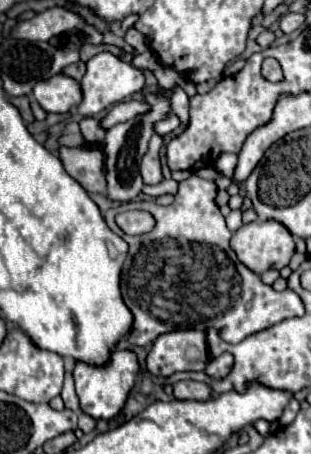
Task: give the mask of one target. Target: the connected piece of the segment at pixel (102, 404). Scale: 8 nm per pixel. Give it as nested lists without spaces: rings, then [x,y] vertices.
[[[114,349],[104,365],[86,365],[84,361],[78,361],[74,369],[74,381],[76,381],[76,393],[80,397],[80,409],[92,415],[94,419],[116,417],[126,405],[138,373],[140,373],[138,357],[134,351],[128,349]]]

